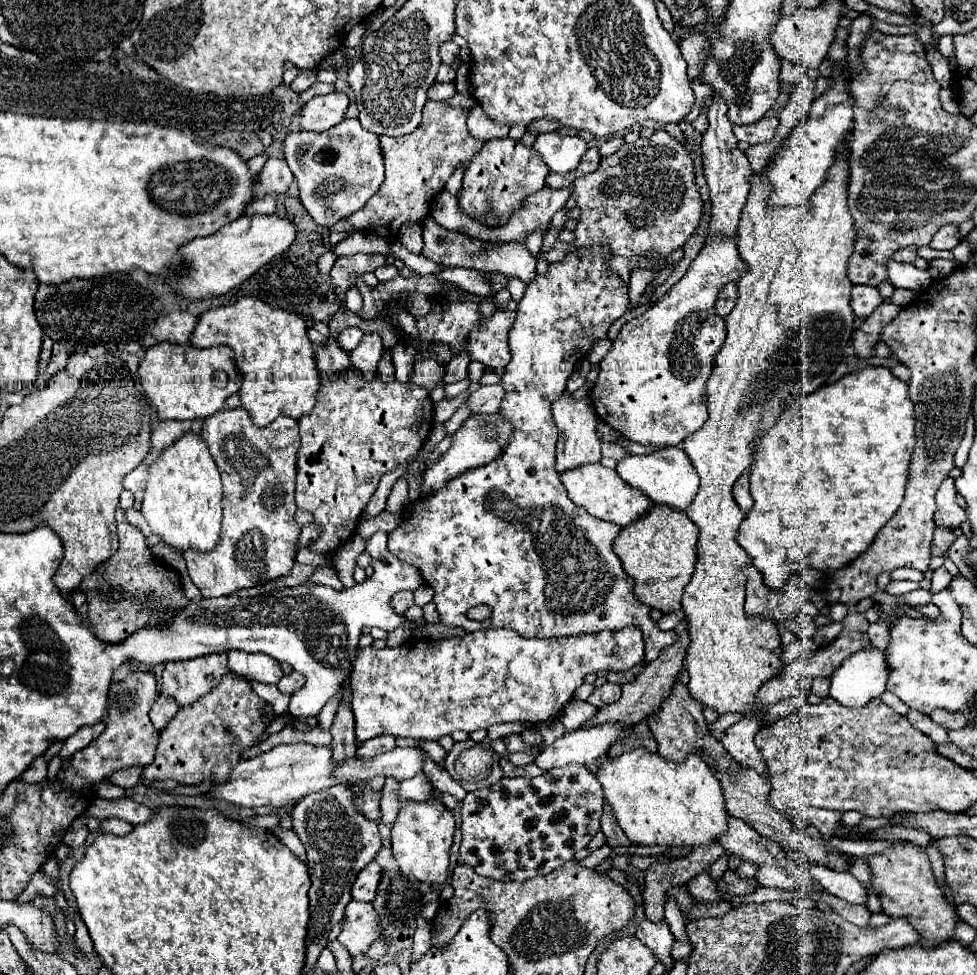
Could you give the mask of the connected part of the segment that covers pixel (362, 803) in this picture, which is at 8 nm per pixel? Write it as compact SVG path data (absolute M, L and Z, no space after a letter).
M366 787L362 791L362 797L354 795L354 807L358 809L358 813L362 813L366 819L380 823L382 821L382 811L380 811L380 793L372 791L370 787Z

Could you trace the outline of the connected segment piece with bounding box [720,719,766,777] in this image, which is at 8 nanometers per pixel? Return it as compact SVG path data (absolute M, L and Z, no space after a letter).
M742 719L736 725L732 725L730 729L726 729L720 743L734 757L736 763L746 765L746 767L754 769L756 773L760 773L762 777L766 777L764 759L762 759L758 747L754 745L754 735L756 735L758 729L760 729L758 721Z

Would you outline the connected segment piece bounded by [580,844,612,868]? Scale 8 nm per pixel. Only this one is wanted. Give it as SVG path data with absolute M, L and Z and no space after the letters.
M604 844L599 849L590 853L585 859L583 859L580 863L584 867L594 868L596 865L605 861L612 853L612 848L607 844Z

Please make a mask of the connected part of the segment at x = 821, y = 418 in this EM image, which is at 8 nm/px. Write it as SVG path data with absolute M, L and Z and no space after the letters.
M864 367L862 371L850 373L842 379L838 379L832 385L824 385L818 391L804 395L788 407L780 419L774 423L774 427L764 433L754 451L754 463L752 463L752 475L750 475L750 495L754 499L754 507L750 513L744 517L738 533L740 547L752 557L752 563L760 569L764 577L764 585L770 589L782 589L786 579L790 577L788 573L796 573L802 569L816 569L816 571L838 571L840 567L846 567L850 561L860 557L874 541L876 533L890 521L890 517L898 511L904 491L906 491L906 481L908 481L908 465L910 457L914 451L914 405L908 399L908 385L900 379L896 379L890 369L886 367Z

